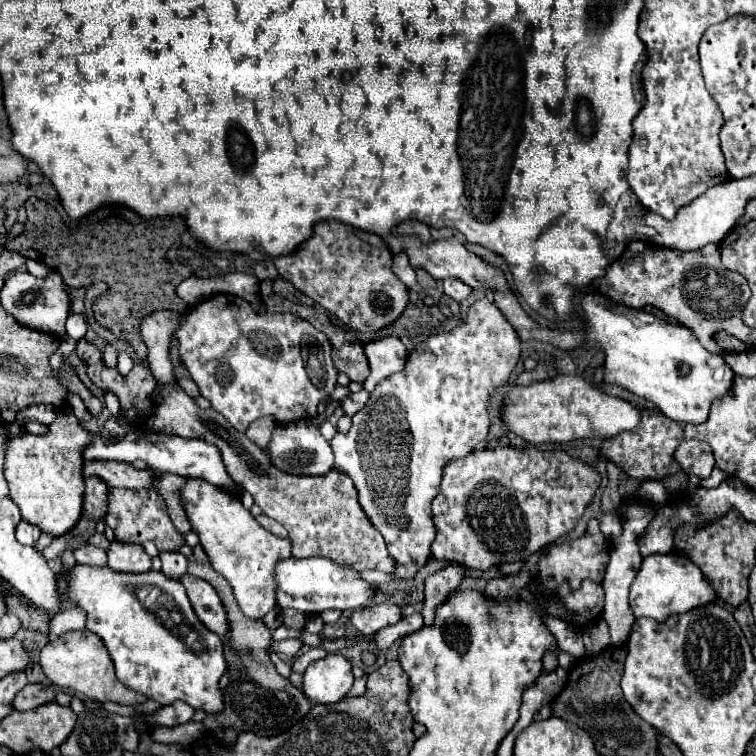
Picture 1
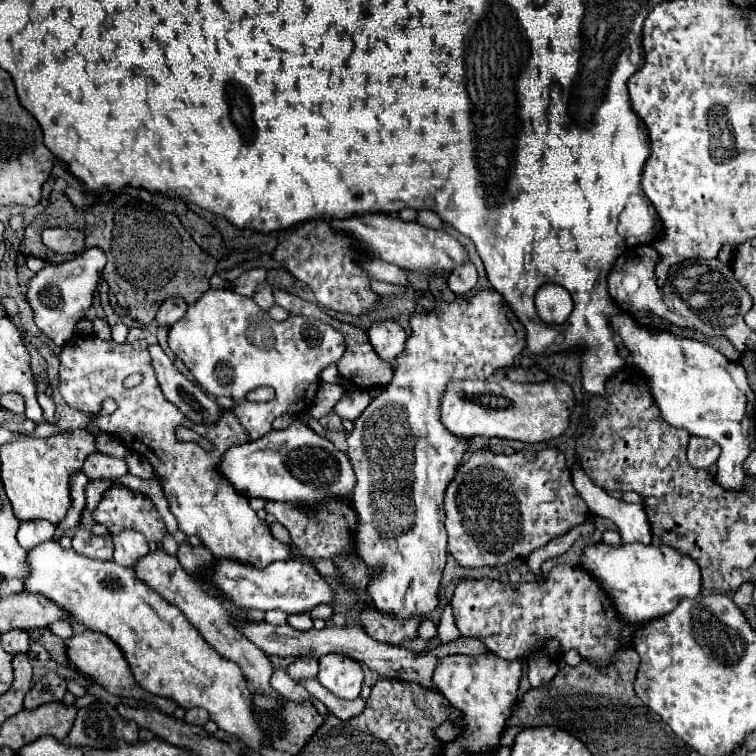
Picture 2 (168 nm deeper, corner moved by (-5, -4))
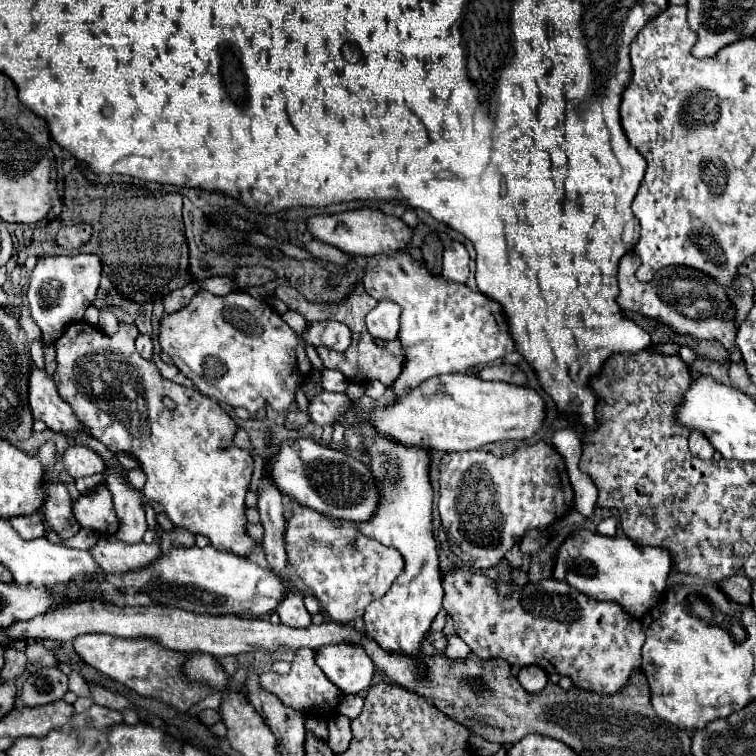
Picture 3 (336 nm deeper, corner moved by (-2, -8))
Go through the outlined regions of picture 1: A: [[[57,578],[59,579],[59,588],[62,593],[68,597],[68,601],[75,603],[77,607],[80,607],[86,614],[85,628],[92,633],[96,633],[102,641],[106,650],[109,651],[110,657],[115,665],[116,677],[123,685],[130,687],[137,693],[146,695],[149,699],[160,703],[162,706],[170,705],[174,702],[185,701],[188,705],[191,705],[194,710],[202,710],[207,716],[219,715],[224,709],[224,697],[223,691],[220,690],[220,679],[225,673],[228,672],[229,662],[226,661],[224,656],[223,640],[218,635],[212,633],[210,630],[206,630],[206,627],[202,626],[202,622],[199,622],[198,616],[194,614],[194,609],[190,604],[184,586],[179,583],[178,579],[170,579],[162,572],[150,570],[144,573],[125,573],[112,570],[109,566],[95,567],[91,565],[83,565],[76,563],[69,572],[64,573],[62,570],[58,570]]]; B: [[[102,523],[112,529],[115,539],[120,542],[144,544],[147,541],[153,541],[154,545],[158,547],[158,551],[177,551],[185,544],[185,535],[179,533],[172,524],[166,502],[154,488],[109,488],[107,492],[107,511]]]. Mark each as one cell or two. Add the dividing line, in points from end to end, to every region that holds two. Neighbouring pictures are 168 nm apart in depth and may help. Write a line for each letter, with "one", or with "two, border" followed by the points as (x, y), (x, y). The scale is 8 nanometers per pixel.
A: one
B: one

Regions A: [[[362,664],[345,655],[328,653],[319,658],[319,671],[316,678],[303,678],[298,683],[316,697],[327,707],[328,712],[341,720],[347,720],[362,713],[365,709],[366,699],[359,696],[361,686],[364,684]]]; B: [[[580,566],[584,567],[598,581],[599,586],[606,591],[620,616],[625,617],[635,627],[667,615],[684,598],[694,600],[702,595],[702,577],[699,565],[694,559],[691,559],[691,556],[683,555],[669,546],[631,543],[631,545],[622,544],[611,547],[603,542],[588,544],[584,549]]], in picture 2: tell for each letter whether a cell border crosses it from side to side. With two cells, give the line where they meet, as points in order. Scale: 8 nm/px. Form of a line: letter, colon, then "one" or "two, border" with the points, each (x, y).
A: two, border (316, 677), (321, 685), (340, 698), (353, 699), (357, 696), (359, 697)
B: one

